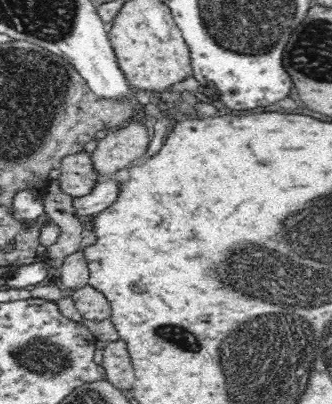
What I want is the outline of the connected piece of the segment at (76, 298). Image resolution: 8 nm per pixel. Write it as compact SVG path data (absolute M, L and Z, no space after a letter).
M89 283L75 289L72 300L82 317L91 321L102 321L113 315L111 304L105 294Z

